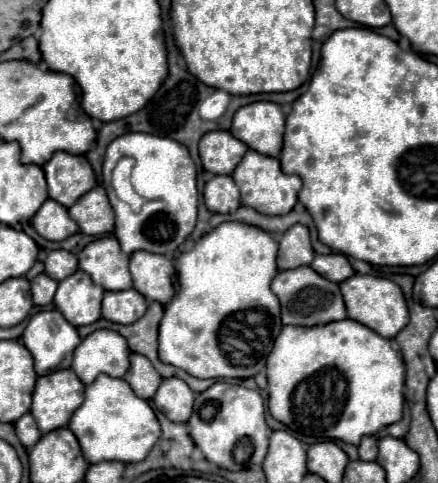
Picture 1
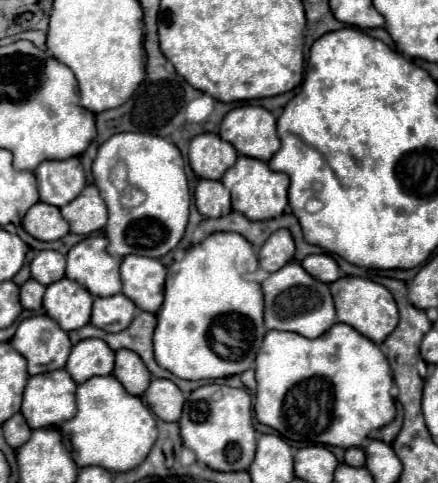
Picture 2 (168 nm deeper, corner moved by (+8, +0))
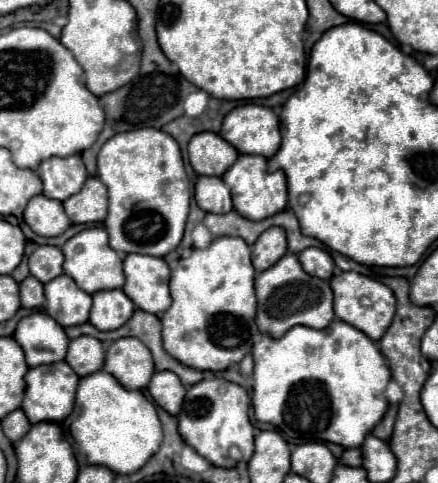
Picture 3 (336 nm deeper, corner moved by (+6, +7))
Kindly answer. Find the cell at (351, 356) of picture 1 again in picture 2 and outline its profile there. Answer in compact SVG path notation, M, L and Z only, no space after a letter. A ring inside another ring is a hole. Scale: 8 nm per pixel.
M346 323L332 325L324 335L316 339L306 339L286 331L268 331L256 355L256 383L256 419L276 429L284 439L294 441L294 445L298 441L298 447L314 443L336 445L342 449L362 447L362 439L366 439L372 429L388 425L396 415L392 397L394 381L388 359L376 343L364 335L358 335L358 331Z

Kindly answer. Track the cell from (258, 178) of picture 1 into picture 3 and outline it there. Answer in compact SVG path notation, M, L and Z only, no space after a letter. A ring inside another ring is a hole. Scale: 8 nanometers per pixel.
M240 154L238 160L230 166L230 170L222 176L222 180L232 190L234 210L248 220L264 220L286 208L286 176L282 170L268 172L268 162L264 156Z

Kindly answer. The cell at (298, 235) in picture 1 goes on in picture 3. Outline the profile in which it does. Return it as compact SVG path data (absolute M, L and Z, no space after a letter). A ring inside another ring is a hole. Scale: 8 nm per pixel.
M268 228L260 234L260 238L252 244L252 264L256 272L264 272L274 266L286 254L286 234L282 228Z

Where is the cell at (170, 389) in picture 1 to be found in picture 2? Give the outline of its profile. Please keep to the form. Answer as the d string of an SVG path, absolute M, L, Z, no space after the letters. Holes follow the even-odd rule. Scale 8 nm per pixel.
M152 379L144 393L146 403L162 421L178 421L184 405L182 391L170 379Z

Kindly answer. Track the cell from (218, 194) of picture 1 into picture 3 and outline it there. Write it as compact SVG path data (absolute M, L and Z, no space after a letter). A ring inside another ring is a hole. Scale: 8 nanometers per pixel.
M200 176L196 180L196 190L194 190L196 204L204 212L212 214L222 214L232 210L232 200L230 200L230 190L222 182L222 178L214 176Z

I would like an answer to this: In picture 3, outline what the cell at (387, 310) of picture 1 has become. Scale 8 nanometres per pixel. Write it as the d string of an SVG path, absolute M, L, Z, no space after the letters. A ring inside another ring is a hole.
M340 272L330 278L334 292L334 312L340 320L362 330L370 340L380 340L396 312L396 298L388 286L356 272Z

